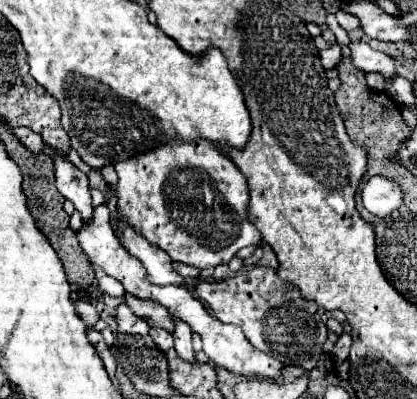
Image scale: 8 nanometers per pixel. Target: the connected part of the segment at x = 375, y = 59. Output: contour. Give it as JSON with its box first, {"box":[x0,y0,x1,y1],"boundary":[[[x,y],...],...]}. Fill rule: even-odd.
{"box":[350,42,396,82],"boundary":[[[364,42],[350,44],[350,52],[352,52],[352,62],[356,68],[364,72],[380,72],[386,82],[390,82],[396,76],[396,68],[394,68],[396,62],[388,54],[372,50]]]}

